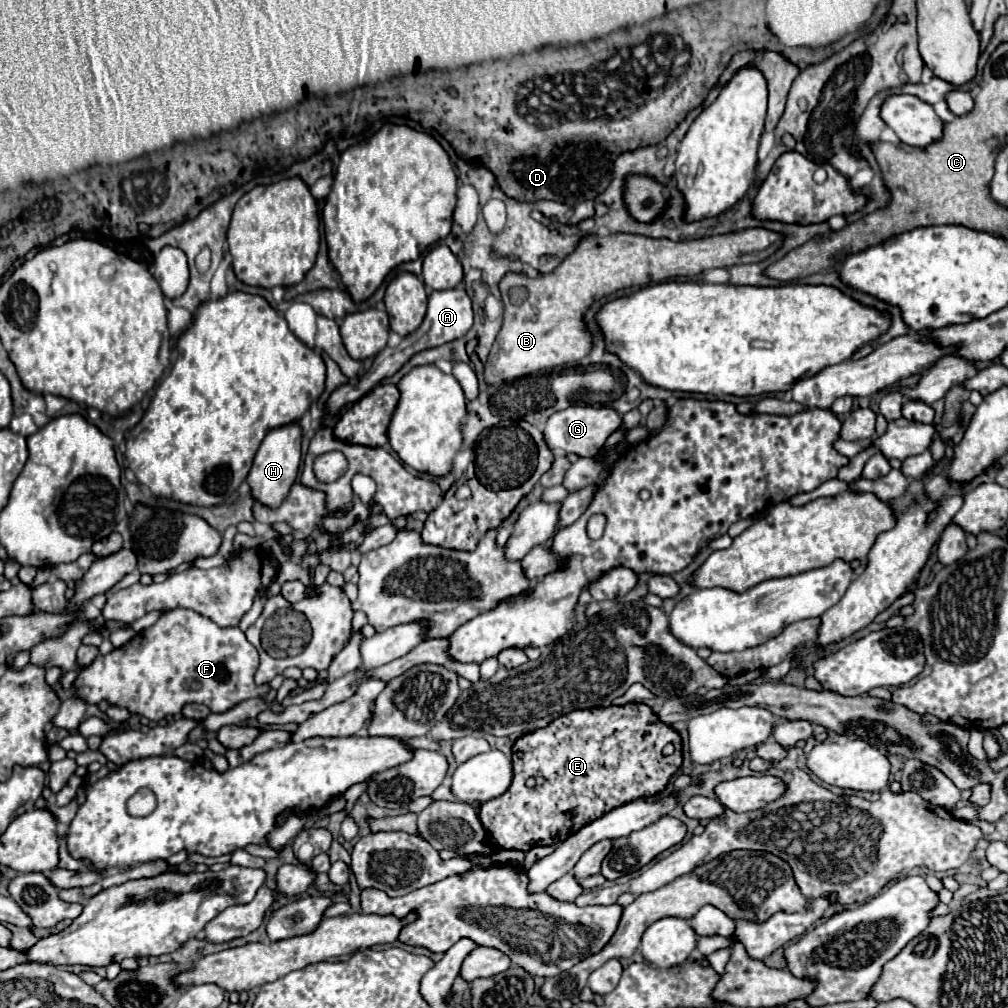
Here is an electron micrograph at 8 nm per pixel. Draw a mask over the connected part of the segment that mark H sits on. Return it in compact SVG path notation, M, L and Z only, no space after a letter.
M299 424L281 426L281 428L267 432L267 436L263 438L263 442L255 454L251 472L247 476L247 484L251 488L253 500L267 508L279 508L297 478L299 460L301 460L301 428L299 428Z

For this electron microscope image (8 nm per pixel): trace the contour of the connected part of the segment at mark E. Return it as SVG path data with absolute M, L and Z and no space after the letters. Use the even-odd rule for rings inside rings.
M647 704L573 710L571 714L553 720L547 728L525 734L515 742L513 784L507 794L485 802L479 810L479 818L491 834L491 842L495 840L499 848L515 848L527 852L533 846L563 842L617 806L661 794L667 788L671 776L675 776L679 770L681 762L681 736L671 726L663 724ZM669 742L675 744L677 750L675 754L665 756L663 748Z

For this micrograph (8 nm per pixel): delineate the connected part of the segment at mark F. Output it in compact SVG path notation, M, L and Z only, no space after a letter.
M173 610L121 648L107 656L99 654L83 668L75 680L73 698L85 704L107 700L111 706L127 708L155 722L181 714L183 706L193 702L205 704L213 712L225 712L247 698L269 692L269 686L255 684L257 666L259 654L239 628L223 630L193 610Z

